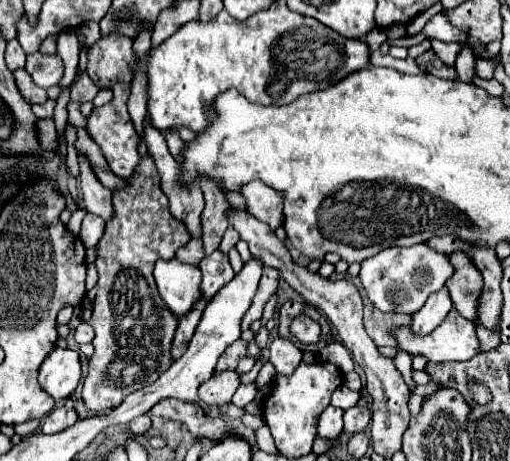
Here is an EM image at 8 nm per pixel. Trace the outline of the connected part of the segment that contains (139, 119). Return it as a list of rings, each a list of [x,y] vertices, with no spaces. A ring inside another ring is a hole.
[[[145,70],[135,74],[129,96],[129,116],[139,134],[141,160],[127,180],[127,188],[113,192],[113,220],[107,222],[105,234],[99,240],[97,270],[99,280],[83,300],[83,320],[95,330],[95,352],[89,358],[89,372],[83,382],[83,402],[91,412],[89,416],[105,414],[105,410],[117,408],[131,392],[153,384],[161,372],[165,372],[171,358],[171,340],[177,328],[177,316],[171,316],[169,308],[159,300],[159,292],[153,280],[153,264],[157,258],[171,260],[175,252],[185,246],[191,236],[179,220],[169,214],[169,202],[159,186],[159,172],[145,144],[143,122],[147,116],[147,82]]]

